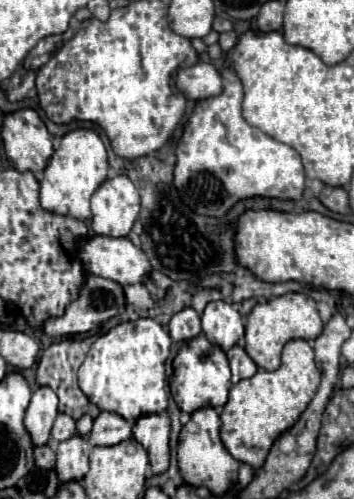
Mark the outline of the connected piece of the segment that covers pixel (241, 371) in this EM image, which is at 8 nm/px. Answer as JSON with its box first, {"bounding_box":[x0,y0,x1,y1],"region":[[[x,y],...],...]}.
{"bounding_box":[227,346,257,384],"region":[[[233,346],[231,350],[227,350],[227,358],[229,358],[229,364],[231,364],[231,374],[233,374],[231,382],[233,384],[237,384],[239,380],[245,380],[245,378],[251,378],[251,376],[257,374],[257,366],[249,358],[245,348]]]}

